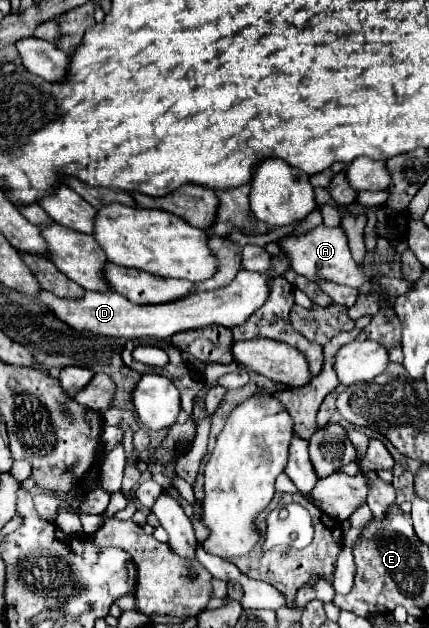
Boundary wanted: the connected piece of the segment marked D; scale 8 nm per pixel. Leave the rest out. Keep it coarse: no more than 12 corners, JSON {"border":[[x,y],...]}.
{"border":[[241,270],[225,288],[139,306],[115,292],[37,298],[77,332],[167,340],[243,324],[271,274]]}

